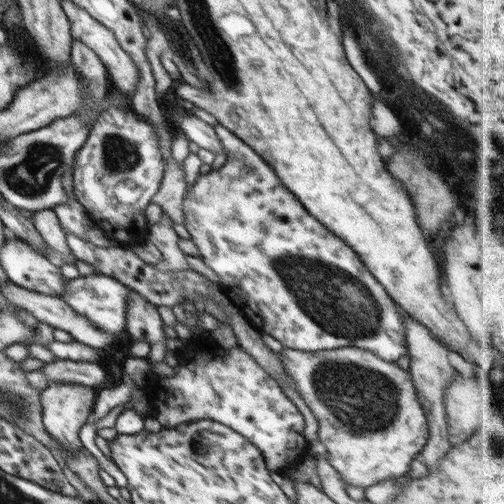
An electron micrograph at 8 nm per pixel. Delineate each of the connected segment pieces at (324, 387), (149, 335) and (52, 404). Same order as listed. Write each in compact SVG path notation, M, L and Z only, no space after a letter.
M355 347L316 352L284 348L279 354L284 369L318 421L318 438L327 448L328 462L342 475L346 485L365 489L382 480L406 475L429 437L426 411L420 406L407 369L398 366L397 361L386 361L373 352Z
M129 287L126 300L126 326L125 332L133 340L146 340L148 344L153 345L166 339L157 307Z
M52 382L42 391L40 400L42 405L42 422L46 431L70 451L70 455L84 449L80 442L79 434L81 428L86 424L88 417L92 414L97 394L93 387L74 383Z

